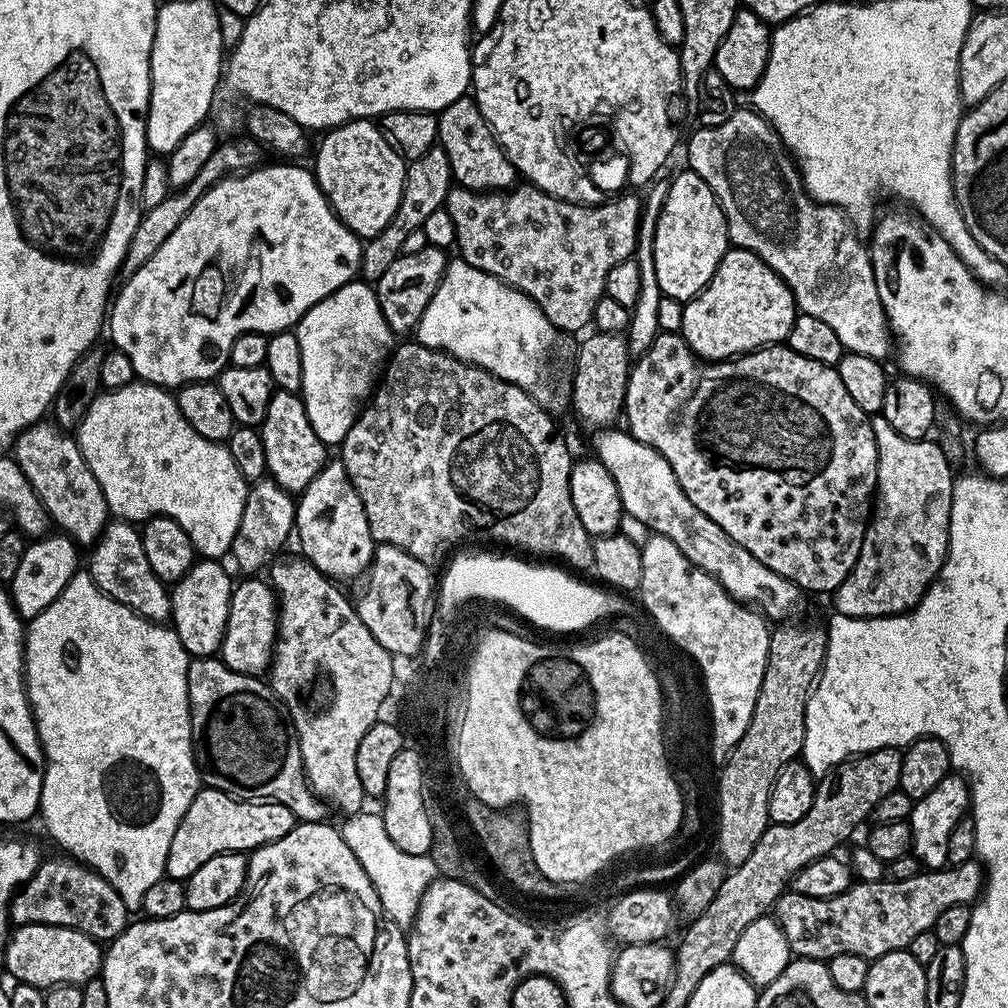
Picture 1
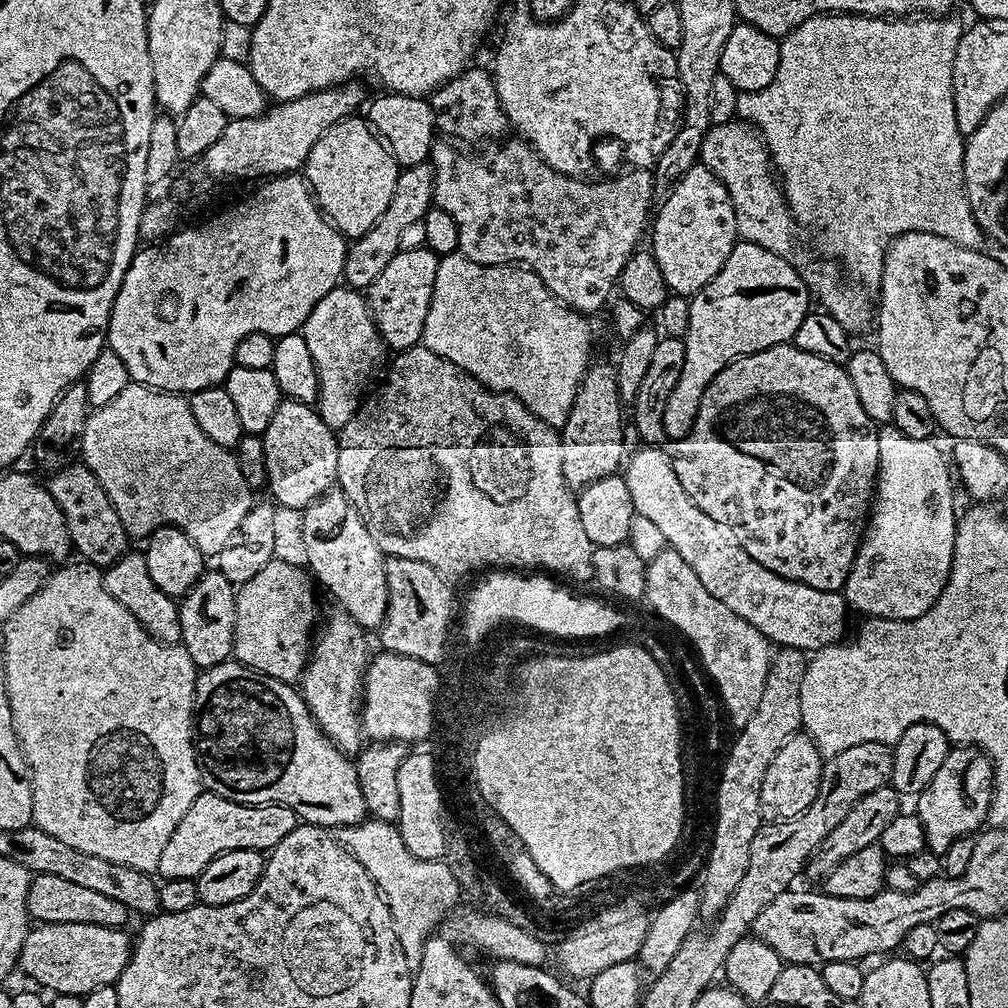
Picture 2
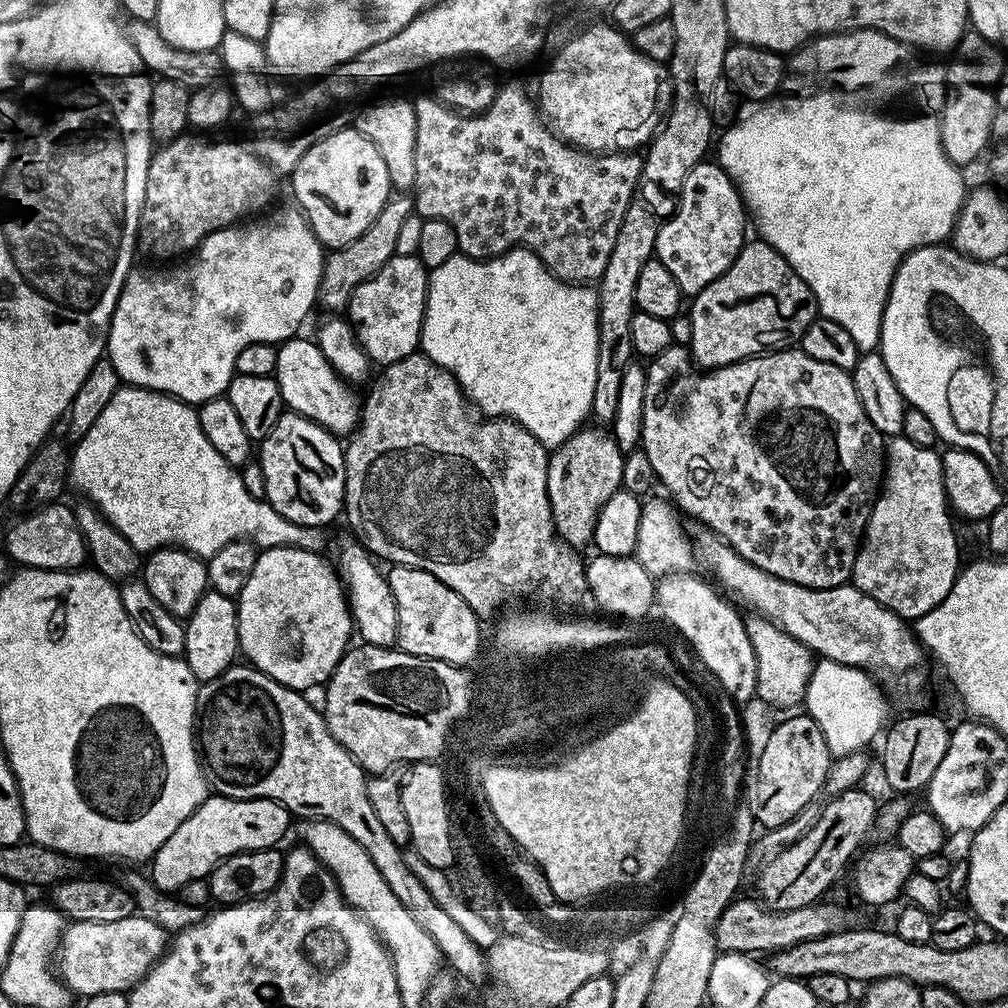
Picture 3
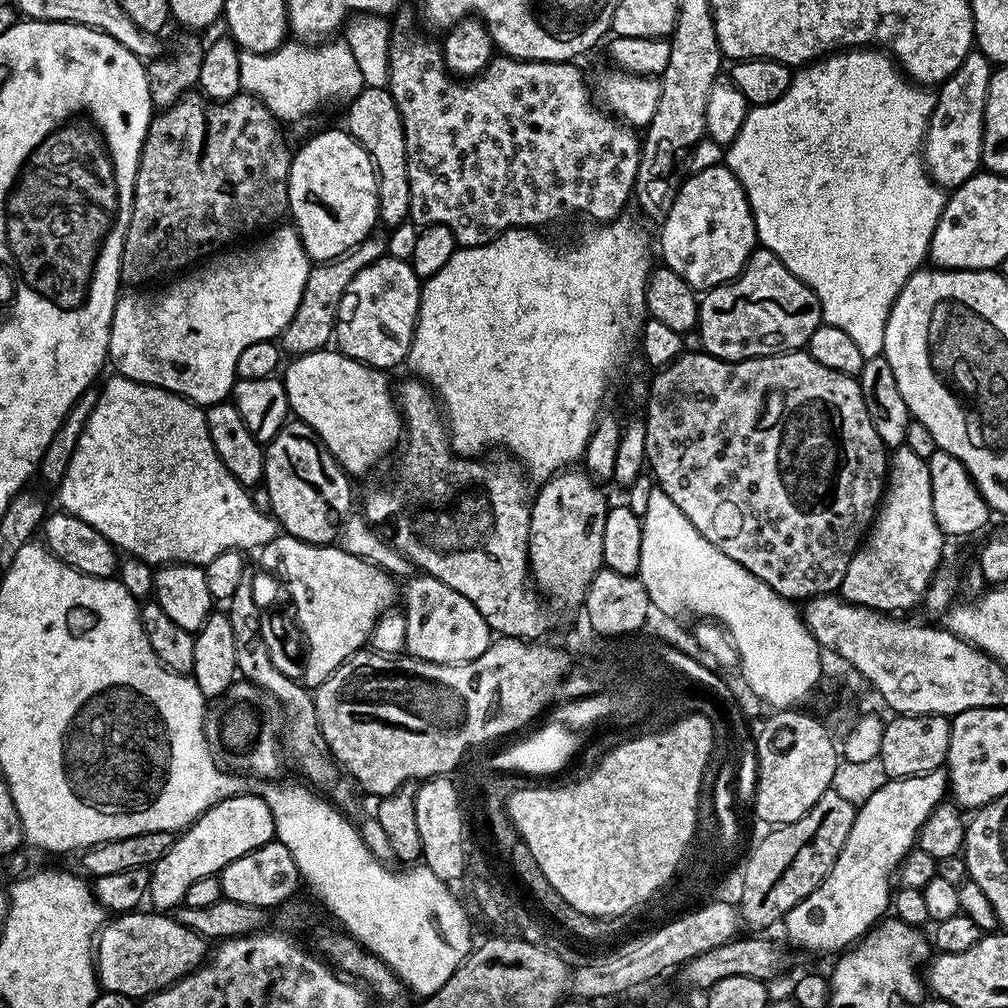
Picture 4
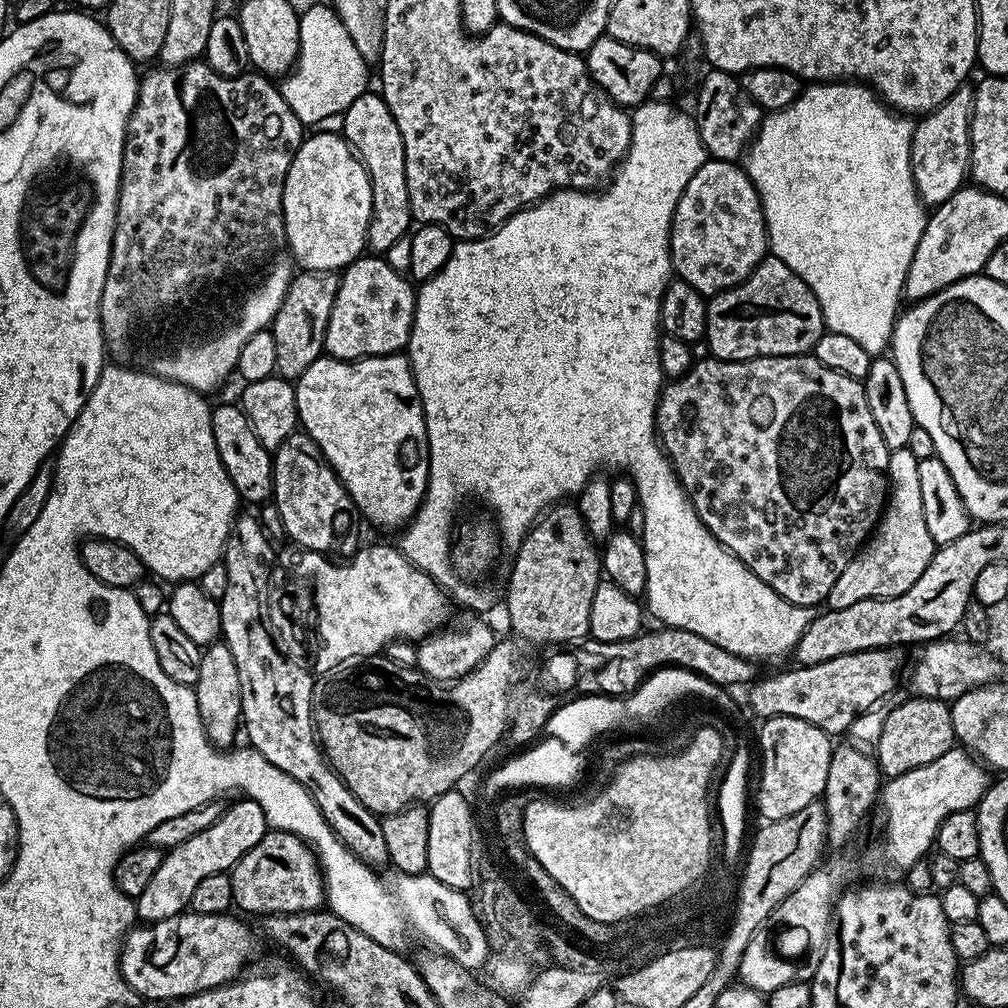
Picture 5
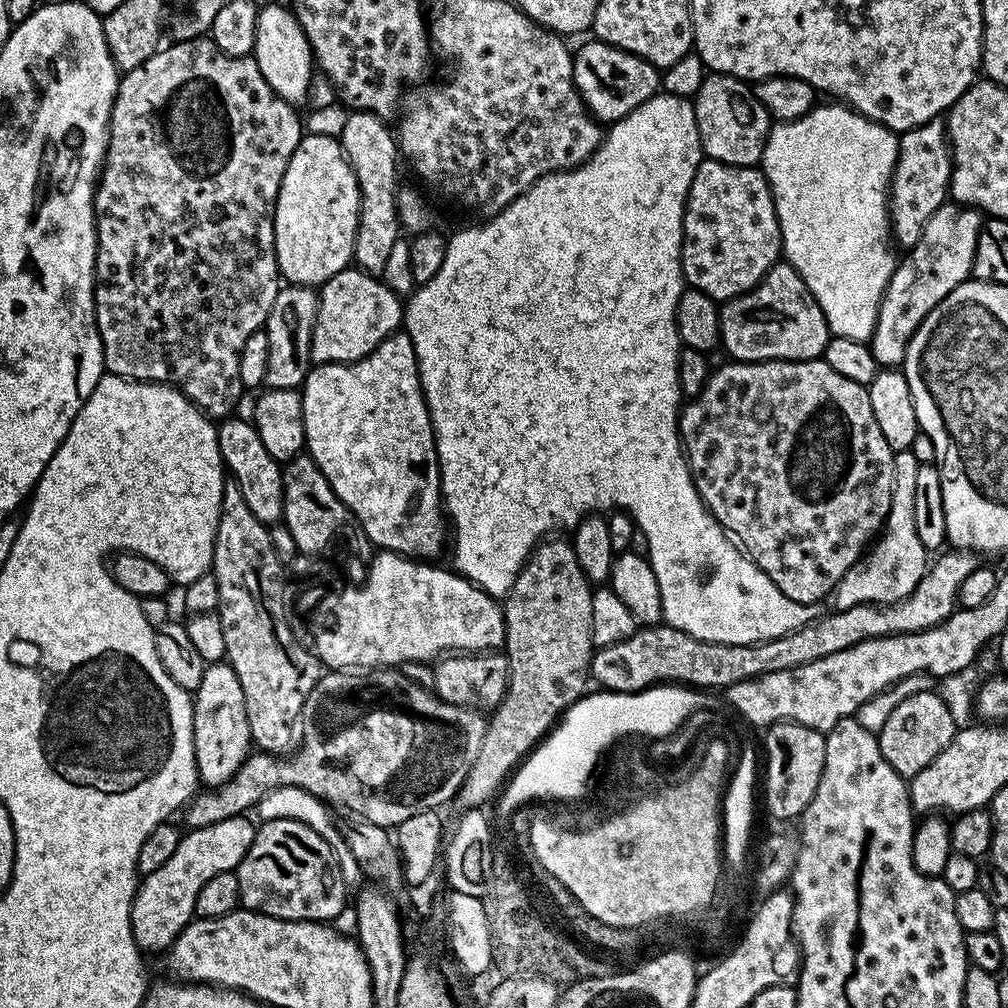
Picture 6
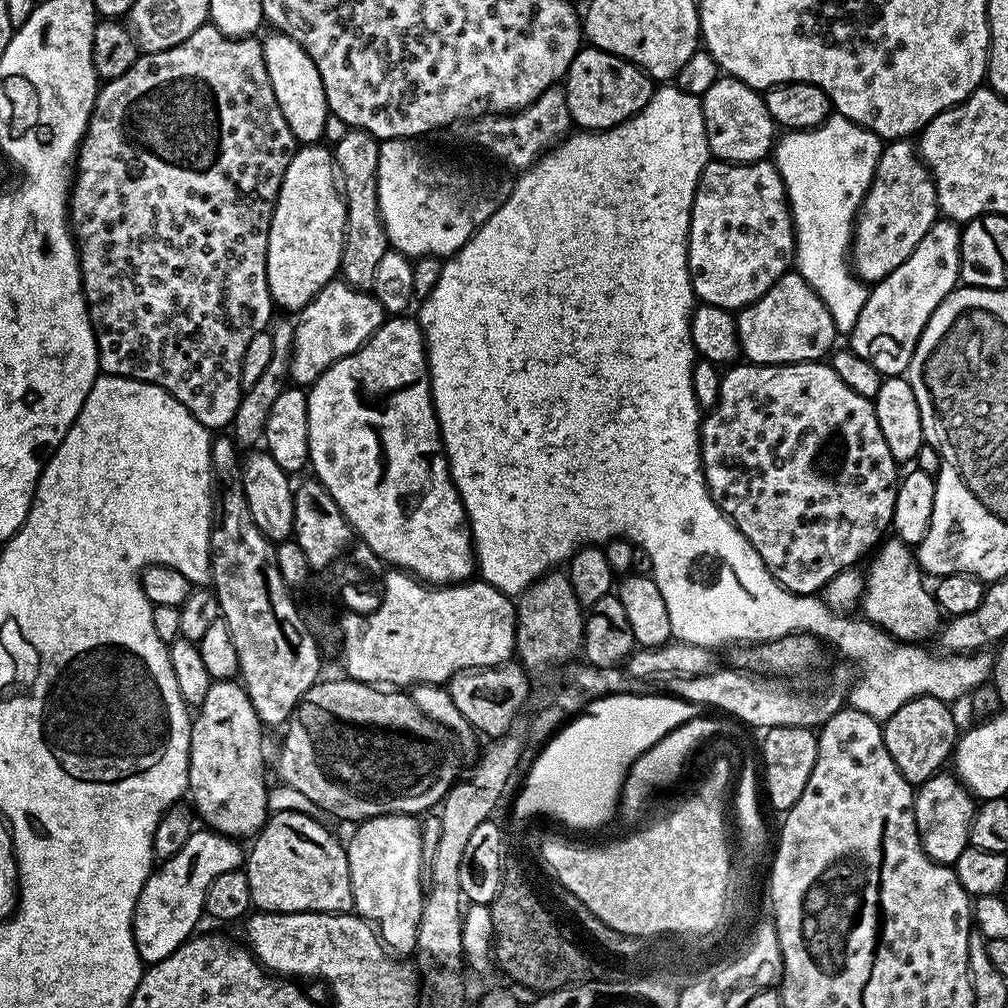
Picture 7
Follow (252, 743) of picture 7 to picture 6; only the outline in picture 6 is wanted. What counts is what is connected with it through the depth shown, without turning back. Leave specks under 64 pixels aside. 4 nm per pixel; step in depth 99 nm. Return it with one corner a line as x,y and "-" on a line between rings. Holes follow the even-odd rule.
212,662
202,674
202,686
194,693
192,700
192,733
194,734
194,754
196,755
196,774
201,785
217,788
225,784
243,766
253,747
250,734
250,722
246,714
246,698
242,694
242,682
238,682
238,674
227,662

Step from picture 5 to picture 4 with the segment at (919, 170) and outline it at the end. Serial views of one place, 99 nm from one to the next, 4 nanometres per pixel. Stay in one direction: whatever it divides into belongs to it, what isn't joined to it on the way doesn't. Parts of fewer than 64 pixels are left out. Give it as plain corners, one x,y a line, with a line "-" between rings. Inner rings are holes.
970,51
962,58
962,66
958,66
935,93
936,105
924,132
922,155
928,175
945,190
962,186
962,182
981,171
986,94
993,71
992,61
983,52

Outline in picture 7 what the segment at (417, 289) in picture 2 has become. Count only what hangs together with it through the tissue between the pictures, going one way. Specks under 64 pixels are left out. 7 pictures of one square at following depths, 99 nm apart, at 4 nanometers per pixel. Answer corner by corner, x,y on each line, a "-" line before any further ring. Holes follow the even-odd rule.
342,278
331,280
295,317
288,380
296,386
312,385
331,364
358,351
384,325
385,319
385,310
371,291
352,288

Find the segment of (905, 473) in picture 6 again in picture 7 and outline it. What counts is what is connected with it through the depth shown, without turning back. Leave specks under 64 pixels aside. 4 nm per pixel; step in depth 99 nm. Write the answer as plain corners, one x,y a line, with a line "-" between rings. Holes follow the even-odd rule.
888,538
875,549
871,560
860,603
861,611
864,610
863,617
885,630
896,641
918,644
931,635
933,637
941,627
942,614
935,597
929,594
929,585
928,588
924,585
925,577
921,575
922,569
915,551
901,540

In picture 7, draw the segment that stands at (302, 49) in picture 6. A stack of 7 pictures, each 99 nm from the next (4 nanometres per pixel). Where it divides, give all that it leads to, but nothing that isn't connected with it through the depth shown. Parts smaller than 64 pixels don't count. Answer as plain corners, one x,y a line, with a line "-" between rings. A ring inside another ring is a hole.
279,34
271,35
263,37
262,40
264,61
266,70
270,74
270,86
274,90
274,98
282,110
282,118
286,118
294,138
301,145
317,143
321,139
319,136
323,134
328,120
330,121
328,103
322,86
322,78
318,74
318,66
314,66
310,54
306,54
306,50
302,50
302,46
294,42
294,38

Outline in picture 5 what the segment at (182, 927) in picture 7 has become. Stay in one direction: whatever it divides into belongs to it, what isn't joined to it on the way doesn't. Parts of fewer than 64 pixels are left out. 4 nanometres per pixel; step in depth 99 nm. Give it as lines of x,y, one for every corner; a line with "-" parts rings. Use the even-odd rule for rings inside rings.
240,798
233,808
225,807
220,817
202,834
194,834
194,838
182,842
182,846
171,849
165,855
162,866
150,878
150,883
142,894
135,897
136,915
145,924
158,924
171,921
173,916
179,916
188,908
190,894
202,878
210,878
210,874
228,872
236,867
236,864
247,852
263,838
265,832
269,831
266,822
266,814
262,814
262,806
258,802
247,798

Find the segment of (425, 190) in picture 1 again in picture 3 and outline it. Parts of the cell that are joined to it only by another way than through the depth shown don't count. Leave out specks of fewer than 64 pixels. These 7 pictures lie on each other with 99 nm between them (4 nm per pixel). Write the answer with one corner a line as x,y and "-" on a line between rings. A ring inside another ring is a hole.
408,194
393,195
386,202
386,206
382,206
382,214
374,218
366,234
354,238
354,242
346,246
331,249
325,255
322,278
316,291
319,307
324,307
328,314
343,313
348,307
352,291
362,286
362,282
366,282
374,274
378,274
378,270
382,270
382,266
386,266
386,262
390,262
390,258
396,255
398,233
402,231
406,218
412,215
414,215
413,197

